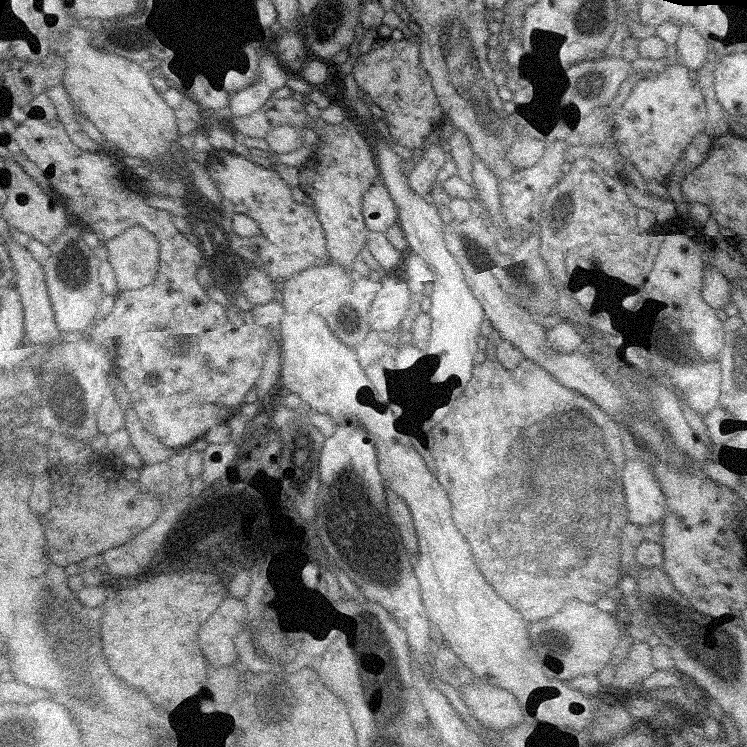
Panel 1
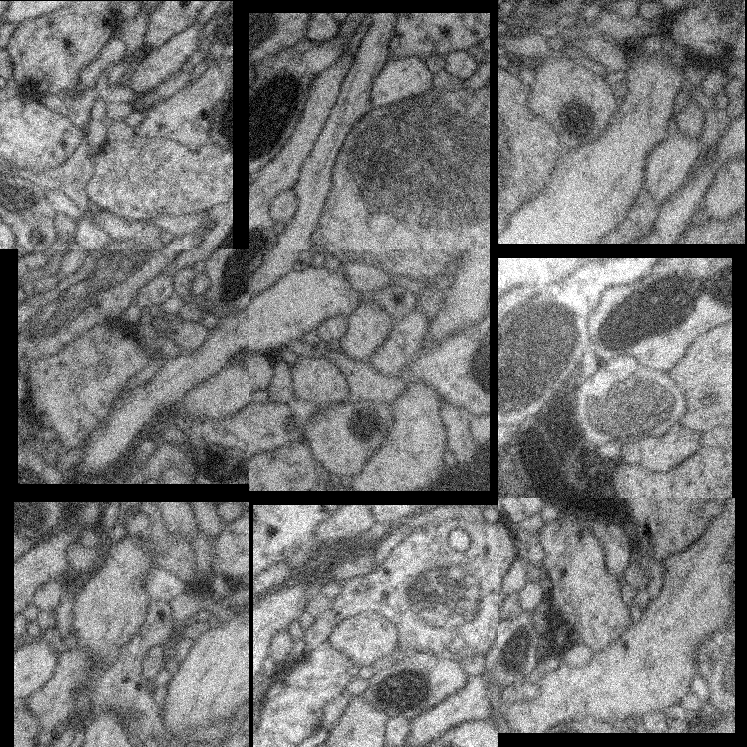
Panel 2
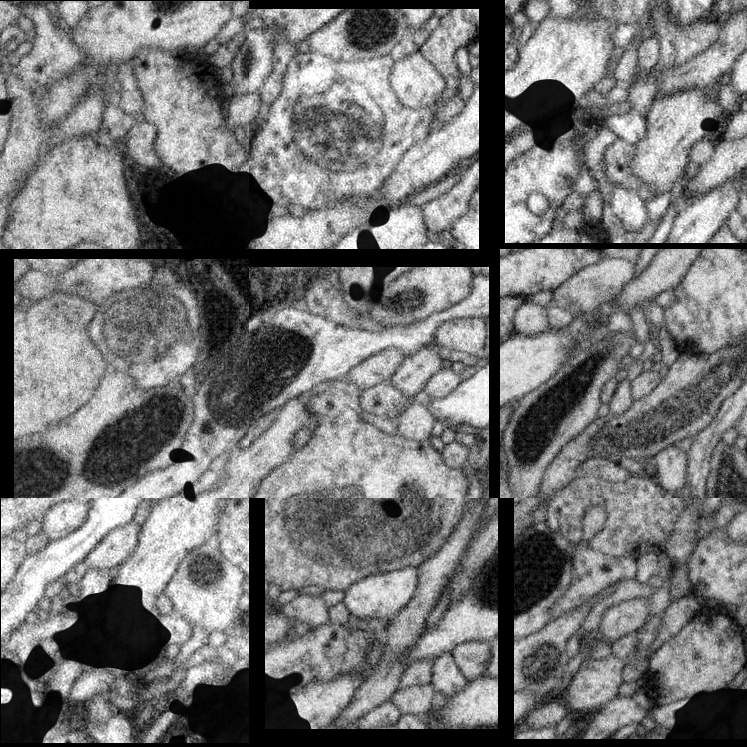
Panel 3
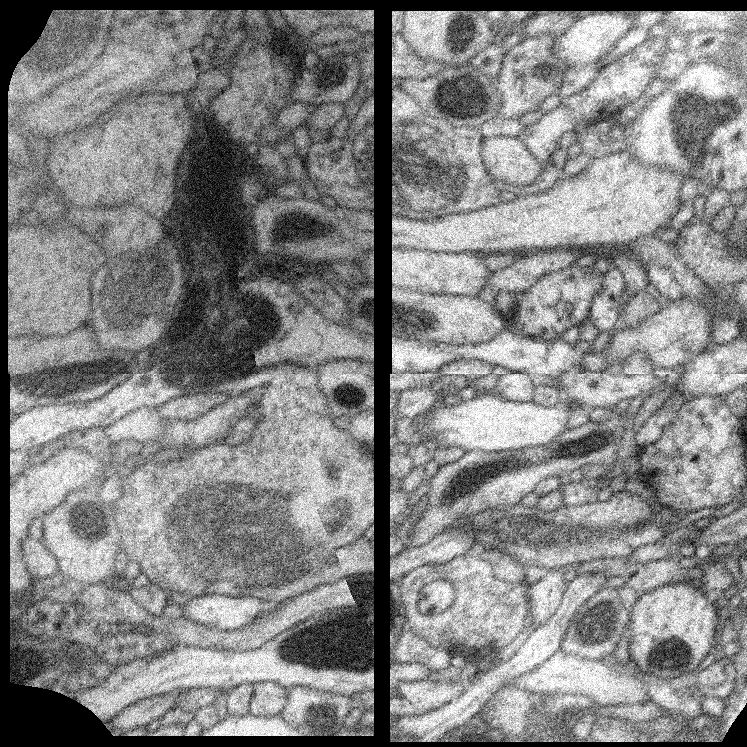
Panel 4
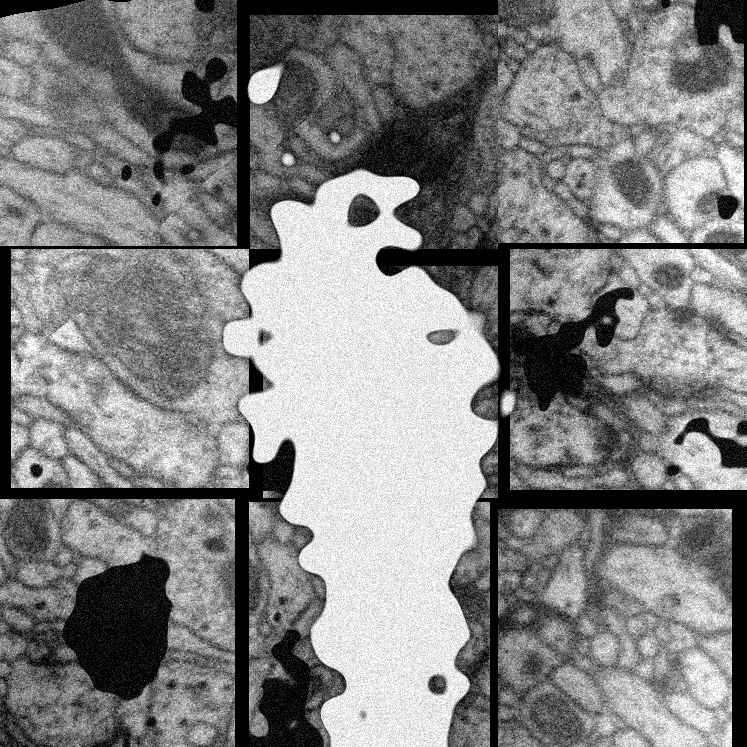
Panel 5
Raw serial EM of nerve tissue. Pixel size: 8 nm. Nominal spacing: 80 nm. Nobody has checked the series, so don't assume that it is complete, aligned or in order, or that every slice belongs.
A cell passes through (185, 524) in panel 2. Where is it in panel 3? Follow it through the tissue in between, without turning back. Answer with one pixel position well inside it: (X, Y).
(629, 207)

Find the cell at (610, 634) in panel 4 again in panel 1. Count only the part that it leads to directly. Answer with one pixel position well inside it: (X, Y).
(574, 93)

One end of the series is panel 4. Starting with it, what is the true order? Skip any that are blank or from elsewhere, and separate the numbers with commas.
4, 3, 2, 1, 5

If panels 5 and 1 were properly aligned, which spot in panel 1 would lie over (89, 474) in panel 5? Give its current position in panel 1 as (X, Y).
(699, 384)

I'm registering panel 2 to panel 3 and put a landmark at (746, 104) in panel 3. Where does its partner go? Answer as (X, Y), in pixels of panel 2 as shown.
(49, 615)

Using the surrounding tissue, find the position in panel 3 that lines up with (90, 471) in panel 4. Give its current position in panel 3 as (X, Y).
(188, 525)

